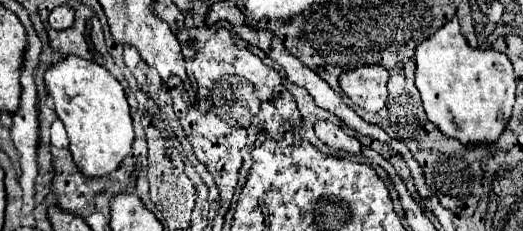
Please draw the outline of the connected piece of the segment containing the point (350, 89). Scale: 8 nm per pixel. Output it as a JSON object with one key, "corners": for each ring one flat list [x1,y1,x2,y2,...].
{"corners":[[362,66,358,70,340,76,340,88,344,94,368,112,378,112,386,100,388,74,382,66]]}

